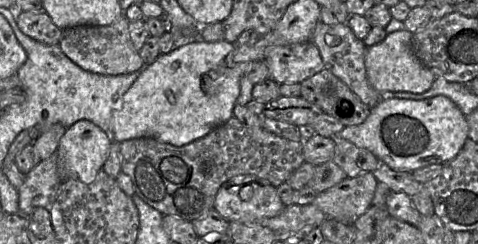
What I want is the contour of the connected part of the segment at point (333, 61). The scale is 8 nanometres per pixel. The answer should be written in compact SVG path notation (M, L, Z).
M318 21L311 41L319 49L324 68L342 80L364 104L372 109L380 102L382 99L381 93L370 85L366 76L365 55L367 47L362 40L355 36L346 22L328 25Z

